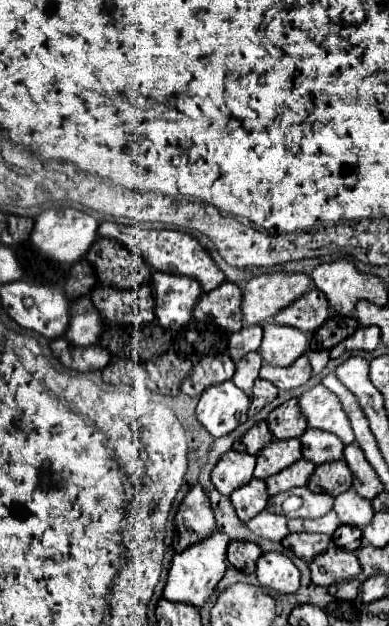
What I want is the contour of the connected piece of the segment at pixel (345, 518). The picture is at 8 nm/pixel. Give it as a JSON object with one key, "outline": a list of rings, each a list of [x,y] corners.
{"outline":[[[349,488],[347,492],[343,492],[341,496],[335,498],[335,506],[333,506],[335,514],[339,516],[339,520],[343,524],[349,526],[357,526],[357,528],[365,528],[369,524],[369,520],[373,520],[373,508],[371,502],[357,496],[353,492],[353,488]]]}

